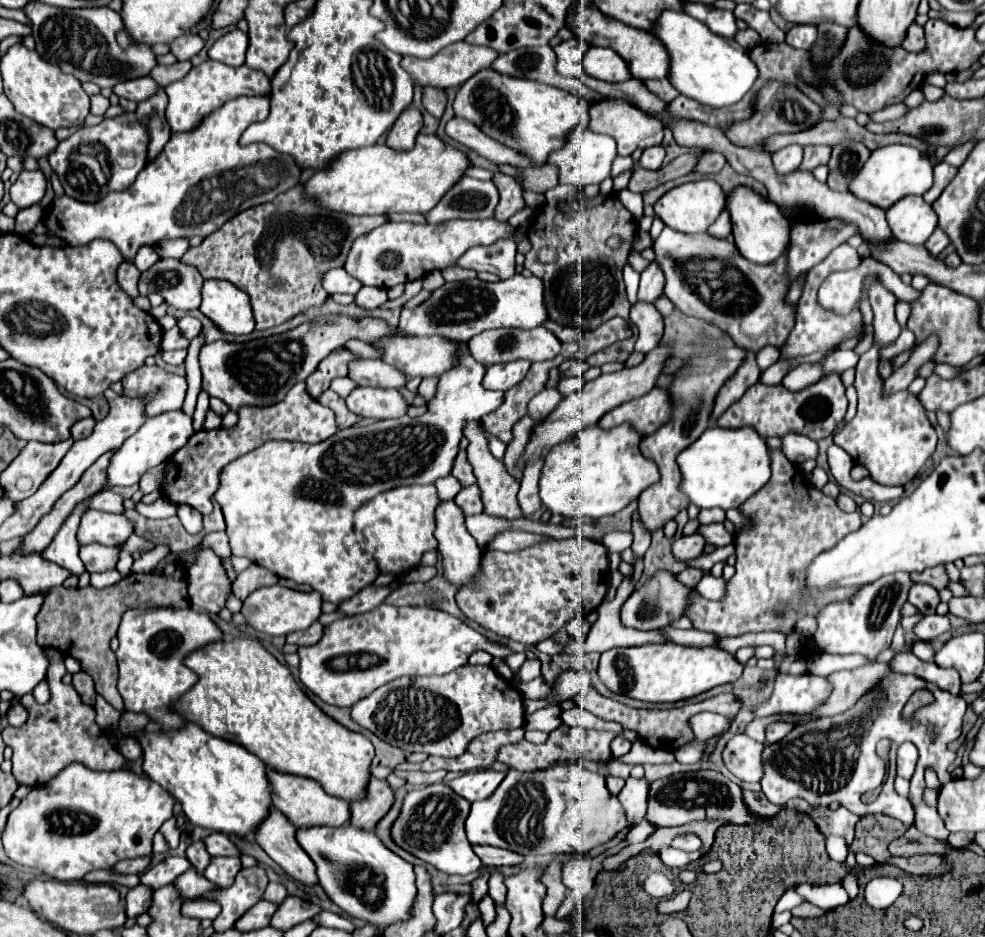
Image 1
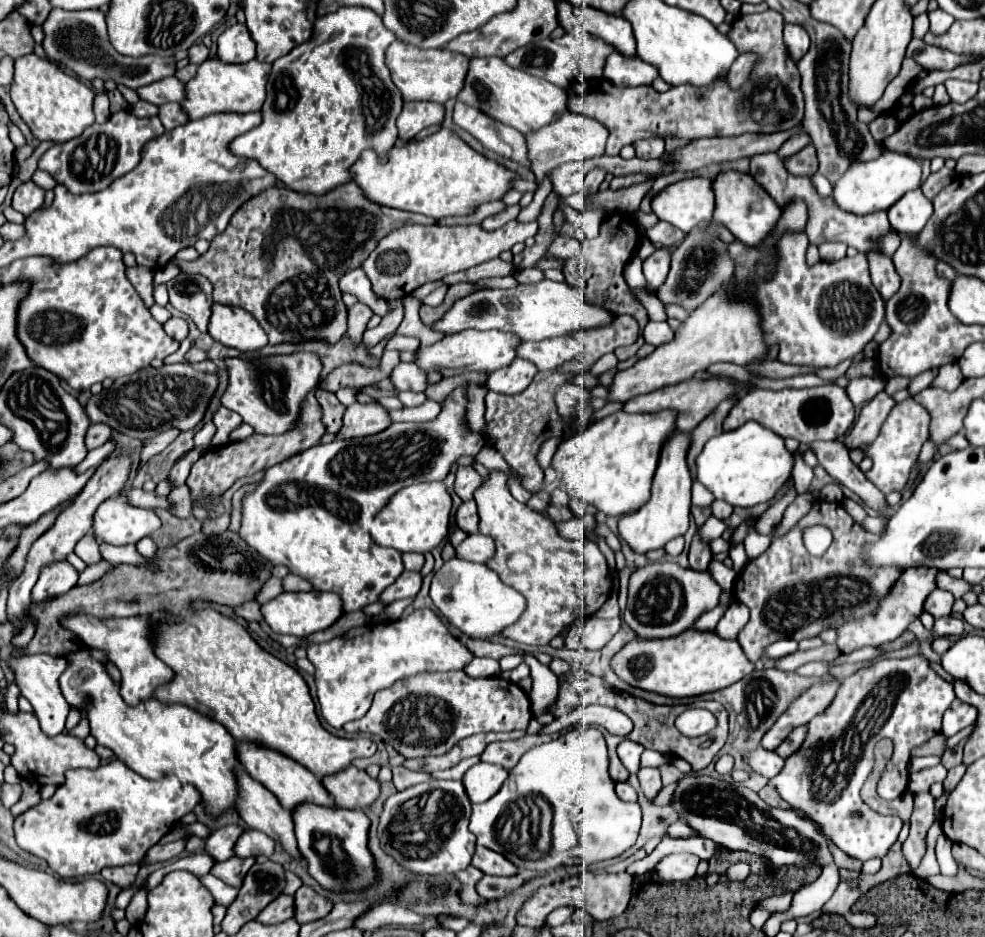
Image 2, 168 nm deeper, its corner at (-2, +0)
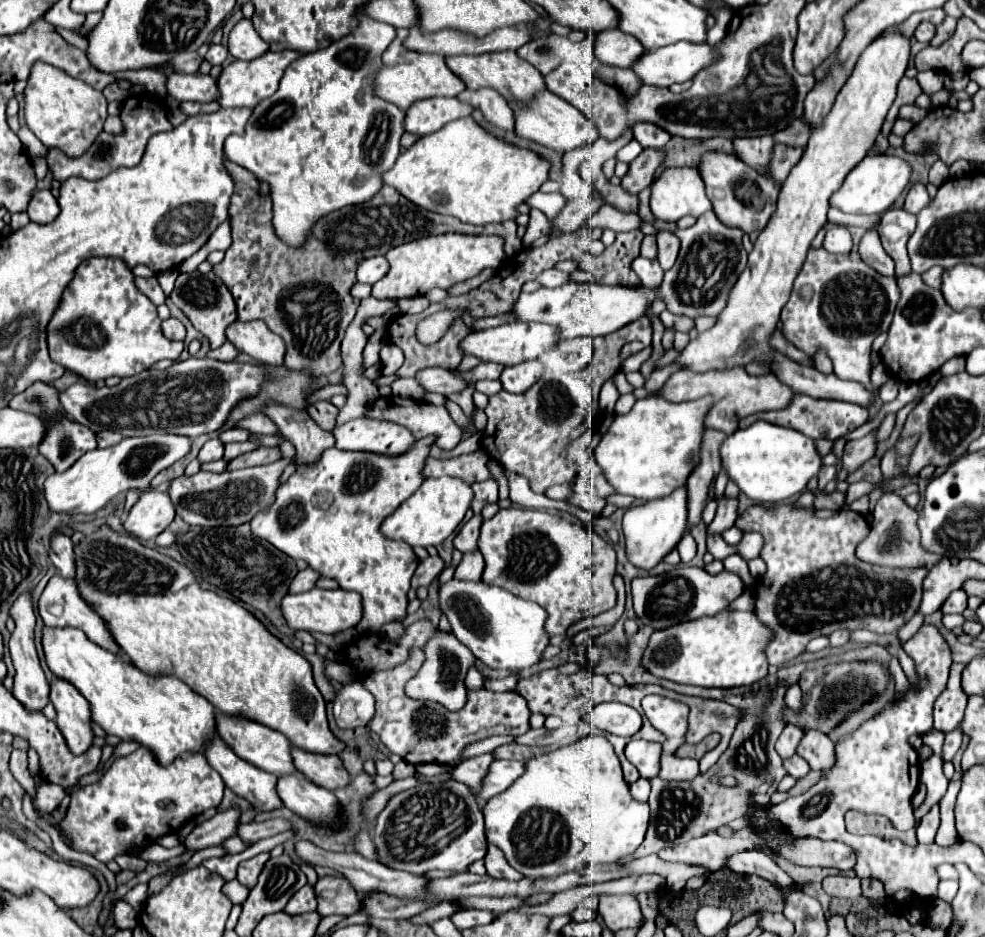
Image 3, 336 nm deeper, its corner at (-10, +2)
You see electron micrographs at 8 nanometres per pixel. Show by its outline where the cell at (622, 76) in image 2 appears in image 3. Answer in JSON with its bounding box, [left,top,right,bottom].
[632,41,718,87]

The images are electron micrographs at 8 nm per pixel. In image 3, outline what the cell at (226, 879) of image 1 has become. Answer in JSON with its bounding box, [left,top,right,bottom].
[238,853,270,889]

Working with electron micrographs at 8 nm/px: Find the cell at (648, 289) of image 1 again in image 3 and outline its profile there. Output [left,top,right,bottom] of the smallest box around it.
[656,231,680,271]

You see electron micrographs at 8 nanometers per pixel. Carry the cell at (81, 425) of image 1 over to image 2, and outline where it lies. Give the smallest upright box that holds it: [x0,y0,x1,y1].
[86,423,112,449]

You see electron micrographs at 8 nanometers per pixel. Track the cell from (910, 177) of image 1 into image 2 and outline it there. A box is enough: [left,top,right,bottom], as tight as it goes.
[832,151,922,215]

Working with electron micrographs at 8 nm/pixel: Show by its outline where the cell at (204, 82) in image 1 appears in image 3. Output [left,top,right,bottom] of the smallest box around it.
[218,51,302,109]

